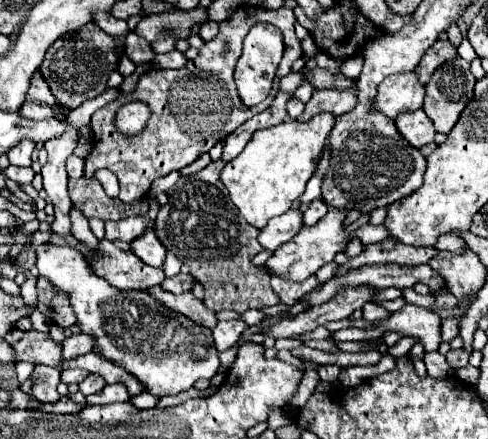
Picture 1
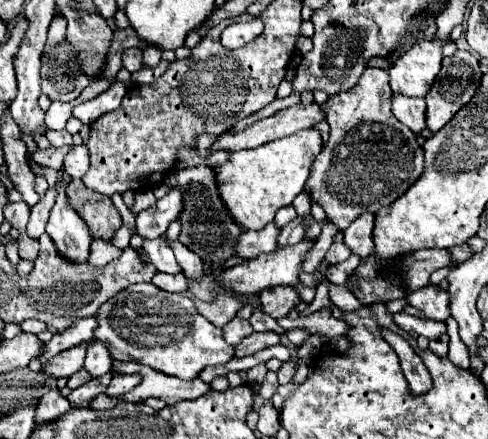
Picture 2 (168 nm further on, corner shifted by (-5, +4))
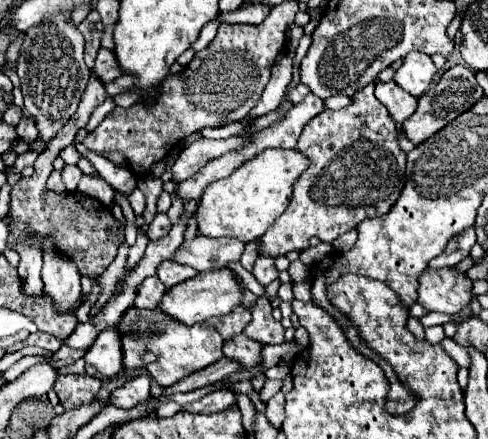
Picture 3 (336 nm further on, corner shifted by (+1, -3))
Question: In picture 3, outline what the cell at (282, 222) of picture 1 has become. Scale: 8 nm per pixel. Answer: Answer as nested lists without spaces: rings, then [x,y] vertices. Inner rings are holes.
[[[194,236],[190,240],[184,240],[170,260],[176,264],[188,264],[198,272],[208,272],[224,268],[232,260],[240,260],[242,252],[244,244],[240,240]]]

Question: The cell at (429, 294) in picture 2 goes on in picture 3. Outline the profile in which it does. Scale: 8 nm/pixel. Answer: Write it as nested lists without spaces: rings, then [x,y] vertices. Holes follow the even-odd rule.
[[[426,268],[418,280],[418,302],[428,312],[458,314],[472,300],[472,280],[456,268]]]

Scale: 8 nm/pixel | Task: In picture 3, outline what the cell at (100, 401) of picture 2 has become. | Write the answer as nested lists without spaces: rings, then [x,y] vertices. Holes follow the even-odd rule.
[[[214,390],[210,394],[206,394],[202,400],[186,404],[184,410],[192,412],[192,414],[212,414],[212,412],[222,412],[226,408],[236,406],[236,396],[230,390]]]

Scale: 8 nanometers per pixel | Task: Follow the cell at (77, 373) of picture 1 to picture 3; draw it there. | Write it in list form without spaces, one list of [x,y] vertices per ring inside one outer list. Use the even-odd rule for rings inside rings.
[[[118,326],[104,328],[86,352],[84,360],[96,366],[102,376],[116,376],[122,370],[122,334]]]

